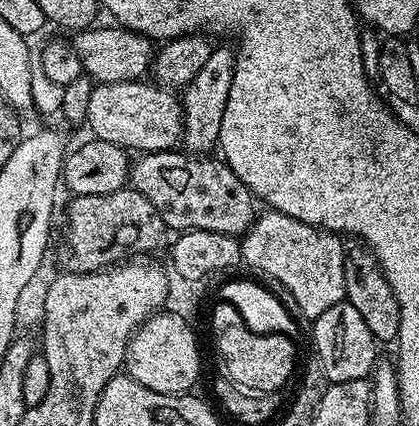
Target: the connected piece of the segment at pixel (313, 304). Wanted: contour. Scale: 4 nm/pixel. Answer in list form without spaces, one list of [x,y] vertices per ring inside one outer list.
[[[270,209],[264,210],[252,223],[251,228],[241,237],[239,248],[243,254],[242,262],[248,263],[255,271],[276,279],[285,290],[291,294],[294,310],[300,315],[303,314],[307,321],[313,321],[325,313],[325,309],[332,305],[344,302],[345,293],[345,243],[334,231],[323,231],[320,227],[305,225],[305,221],[297,221],[280,211]]]

